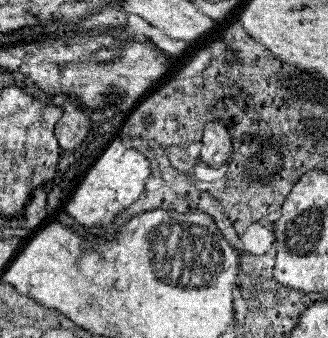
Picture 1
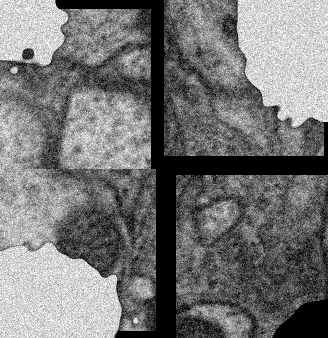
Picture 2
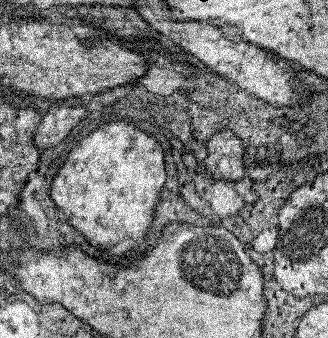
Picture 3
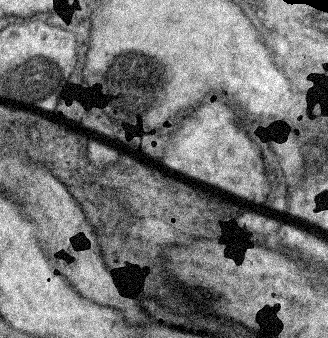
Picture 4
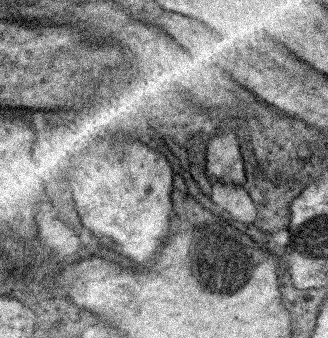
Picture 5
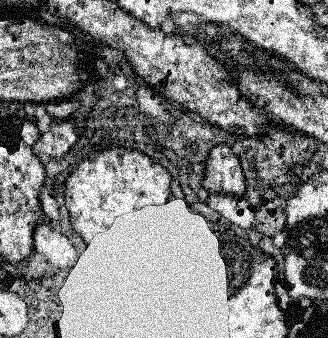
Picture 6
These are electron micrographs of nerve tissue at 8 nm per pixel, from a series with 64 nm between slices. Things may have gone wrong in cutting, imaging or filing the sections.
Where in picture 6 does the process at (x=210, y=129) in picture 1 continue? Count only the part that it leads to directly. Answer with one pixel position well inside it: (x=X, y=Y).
(x=223, y=176)

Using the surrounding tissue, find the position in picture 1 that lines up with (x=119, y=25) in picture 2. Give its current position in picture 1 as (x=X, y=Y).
(x=34, y=127)

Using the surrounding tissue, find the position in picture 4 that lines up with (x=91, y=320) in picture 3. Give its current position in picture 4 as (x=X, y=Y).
(x=271, y=62)

